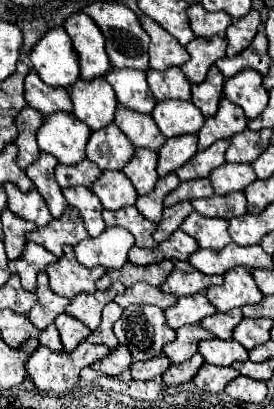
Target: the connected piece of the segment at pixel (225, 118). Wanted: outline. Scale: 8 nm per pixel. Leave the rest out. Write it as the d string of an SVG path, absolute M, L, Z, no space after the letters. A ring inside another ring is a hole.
M222 97L218 113L214 117L208 117L198 133L198 151L208 149L212 143L220 139L230 139L232 135L244 131L246 125L248 125L248 117L240 109L240 105Z

